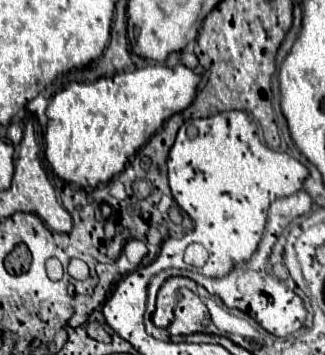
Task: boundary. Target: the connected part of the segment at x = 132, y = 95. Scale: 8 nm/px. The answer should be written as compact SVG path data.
M152 65L138 71L122 71L114 77L102 77L94 83L70 83L66 89L56 93L48 105L50 123L44 135L46 161L60 179L78 187L94 189L100 183L112 181L124 171L128 159L134 157L158 129L162 129L166 119L170 119L174 113L182 113L192 103L198 83L200 75L182 65L174 69Z

